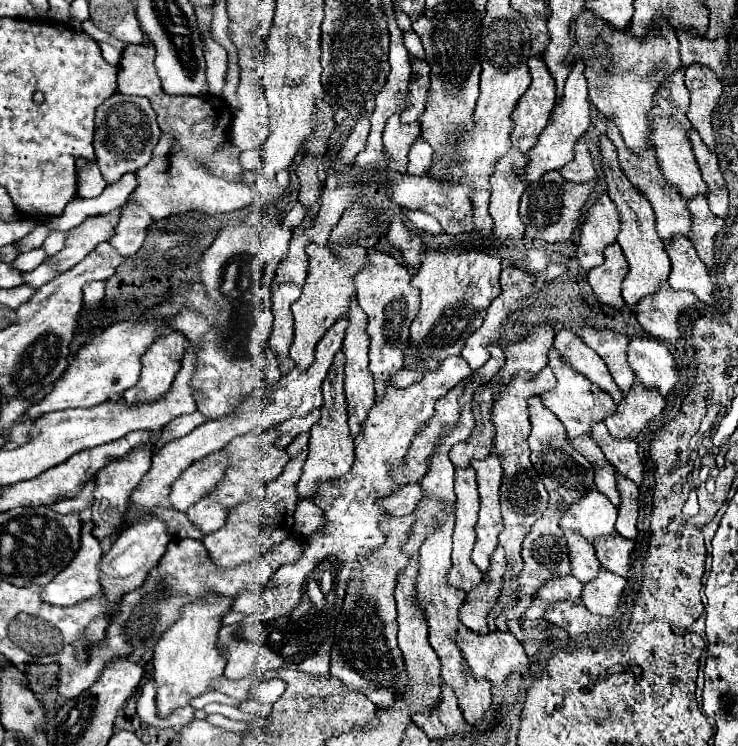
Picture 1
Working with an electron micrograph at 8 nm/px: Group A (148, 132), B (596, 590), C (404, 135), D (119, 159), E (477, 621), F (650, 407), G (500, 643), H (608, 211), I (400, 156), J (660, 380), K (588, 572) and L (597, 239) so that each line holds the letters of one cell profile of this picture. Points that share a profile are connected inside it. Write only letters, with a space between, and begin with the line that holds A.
A D
B
C I
E
F
G
H L
J
K

